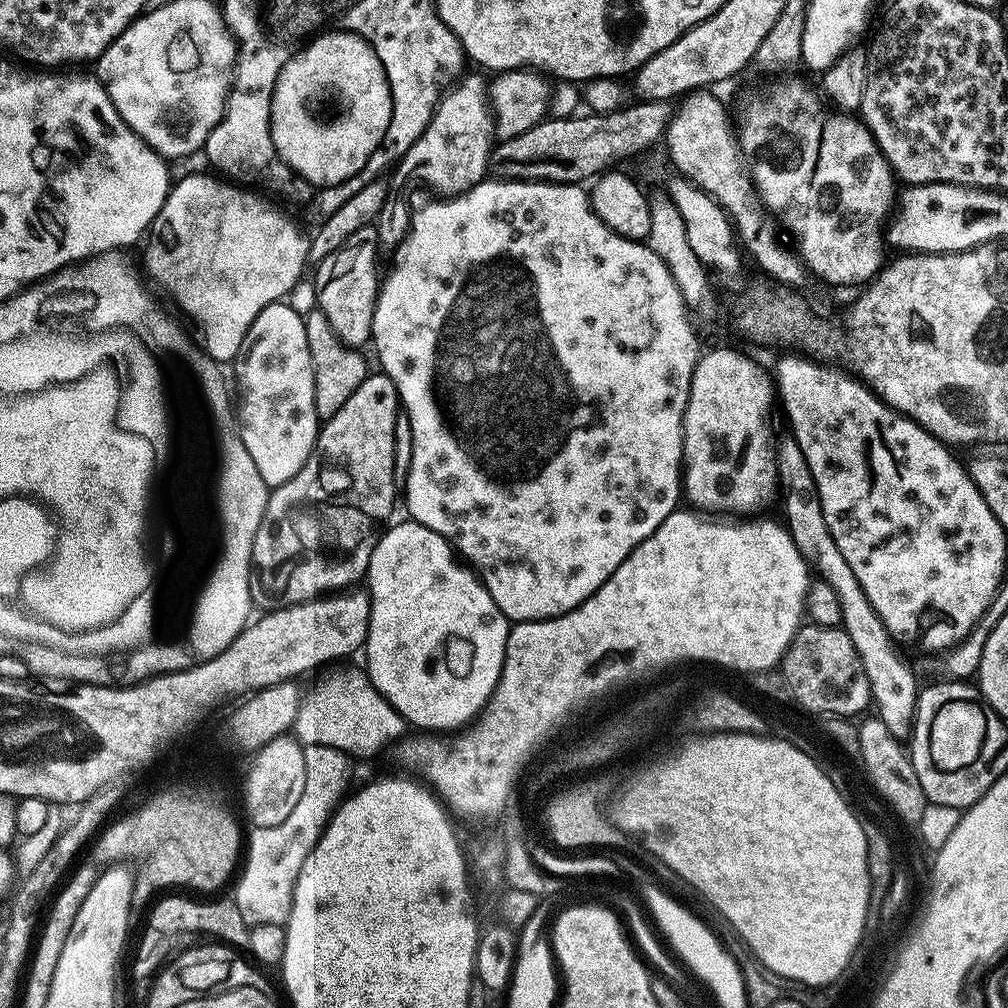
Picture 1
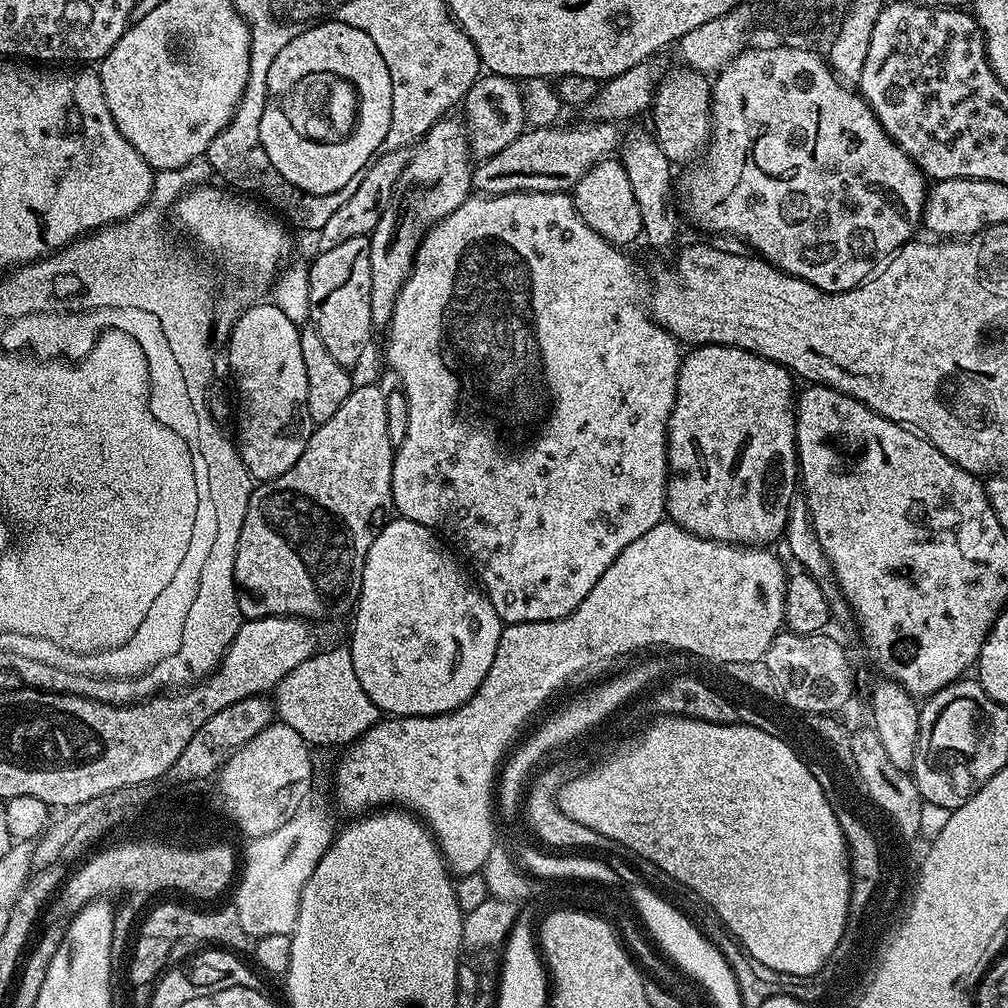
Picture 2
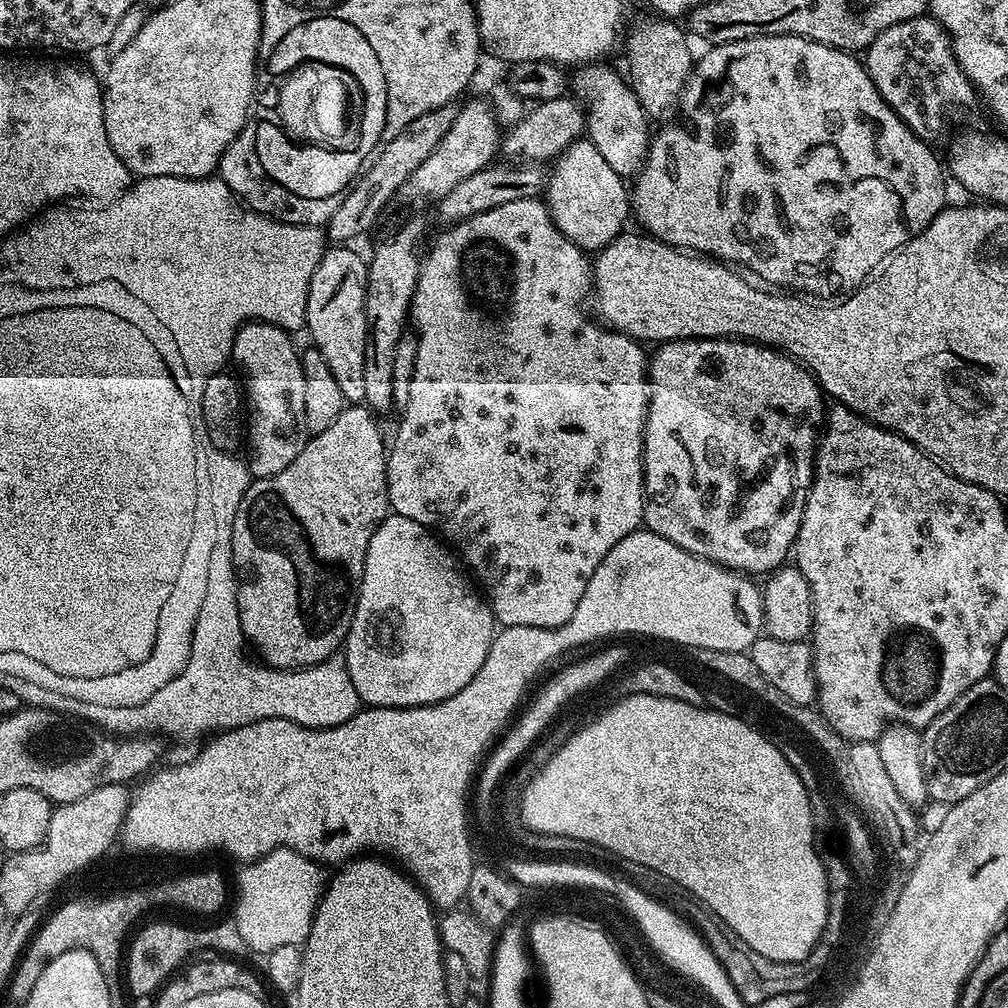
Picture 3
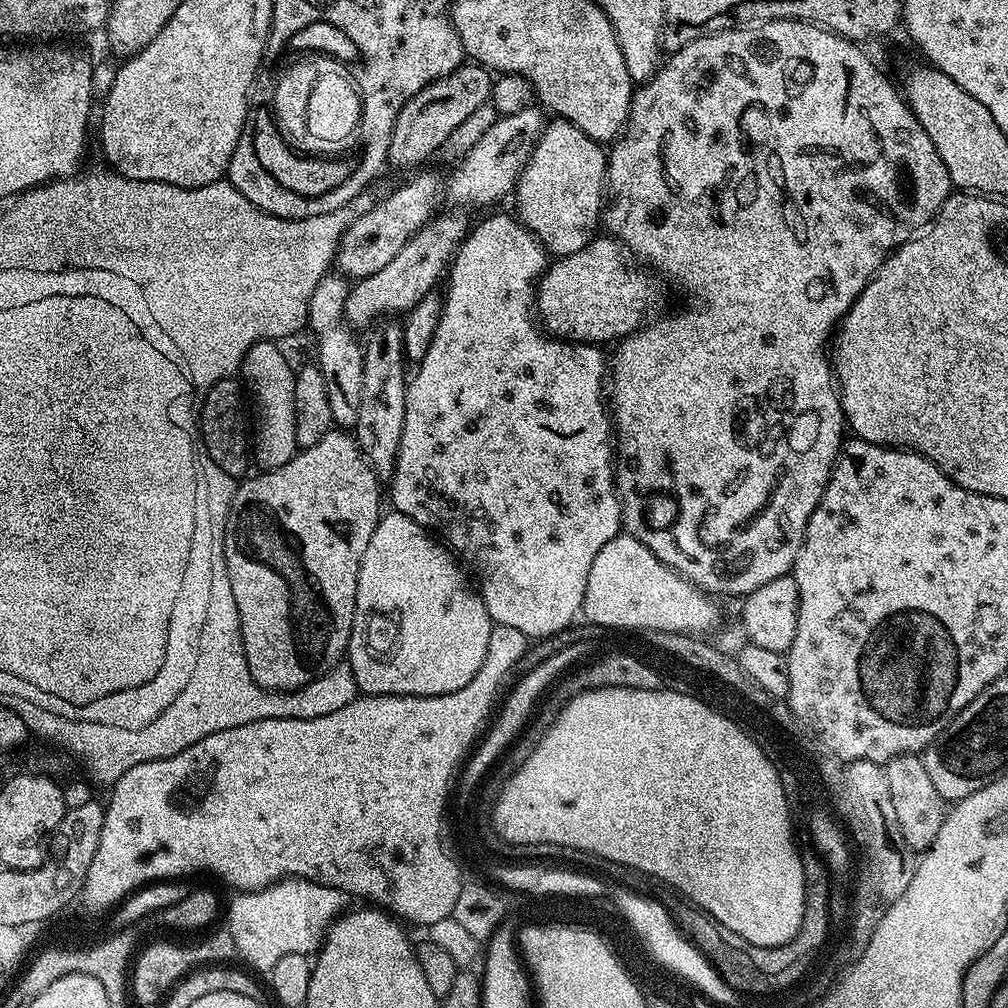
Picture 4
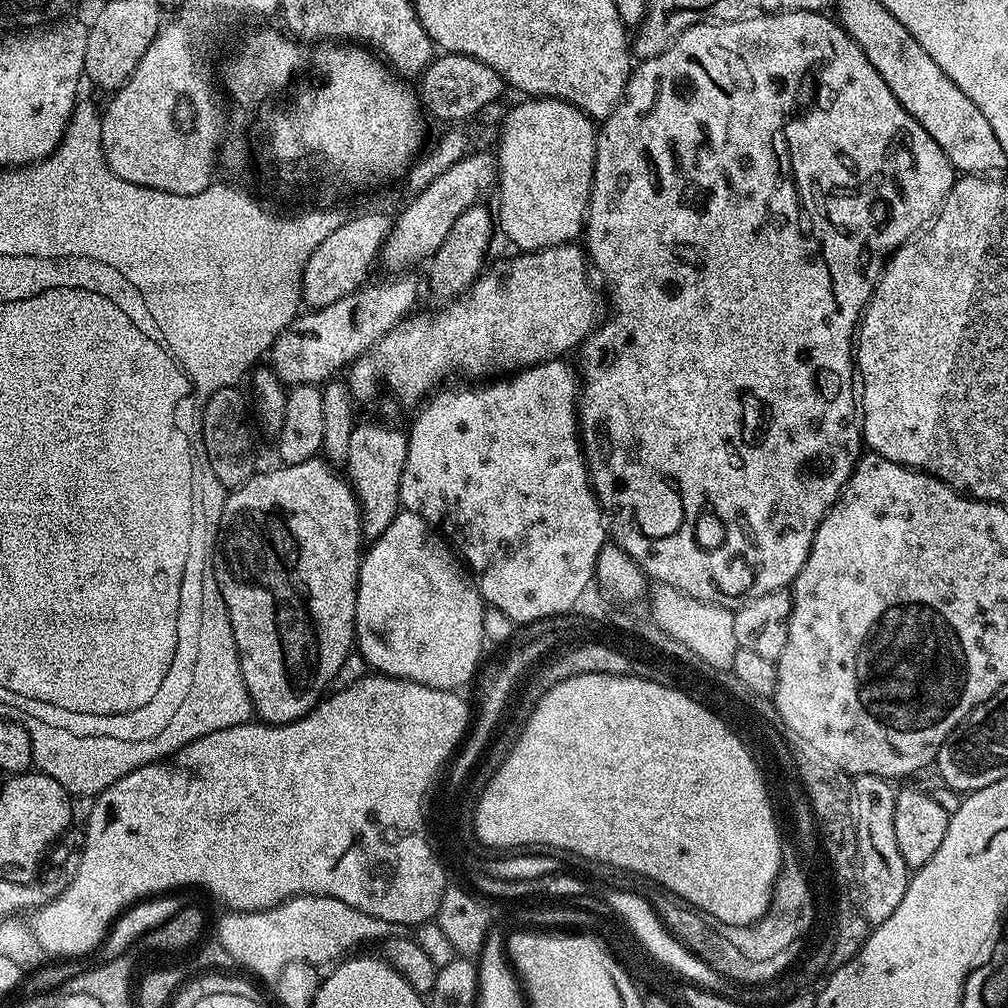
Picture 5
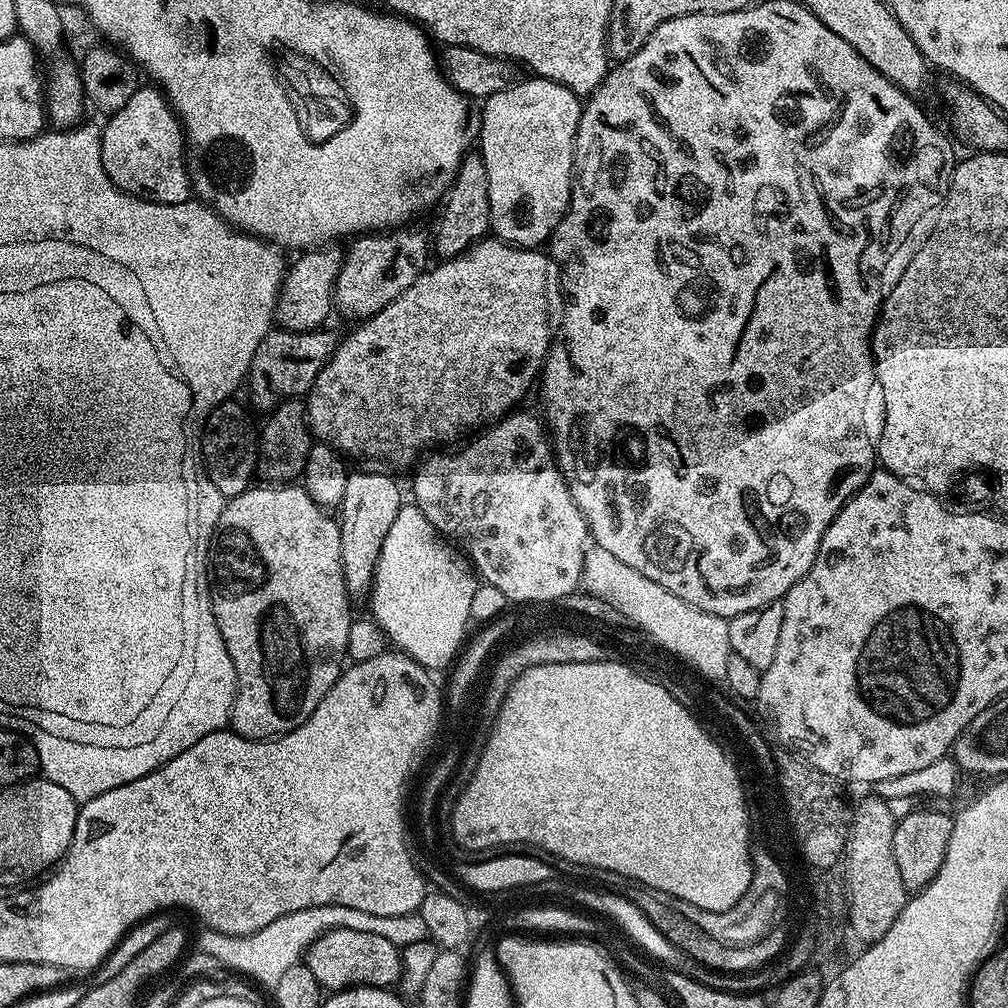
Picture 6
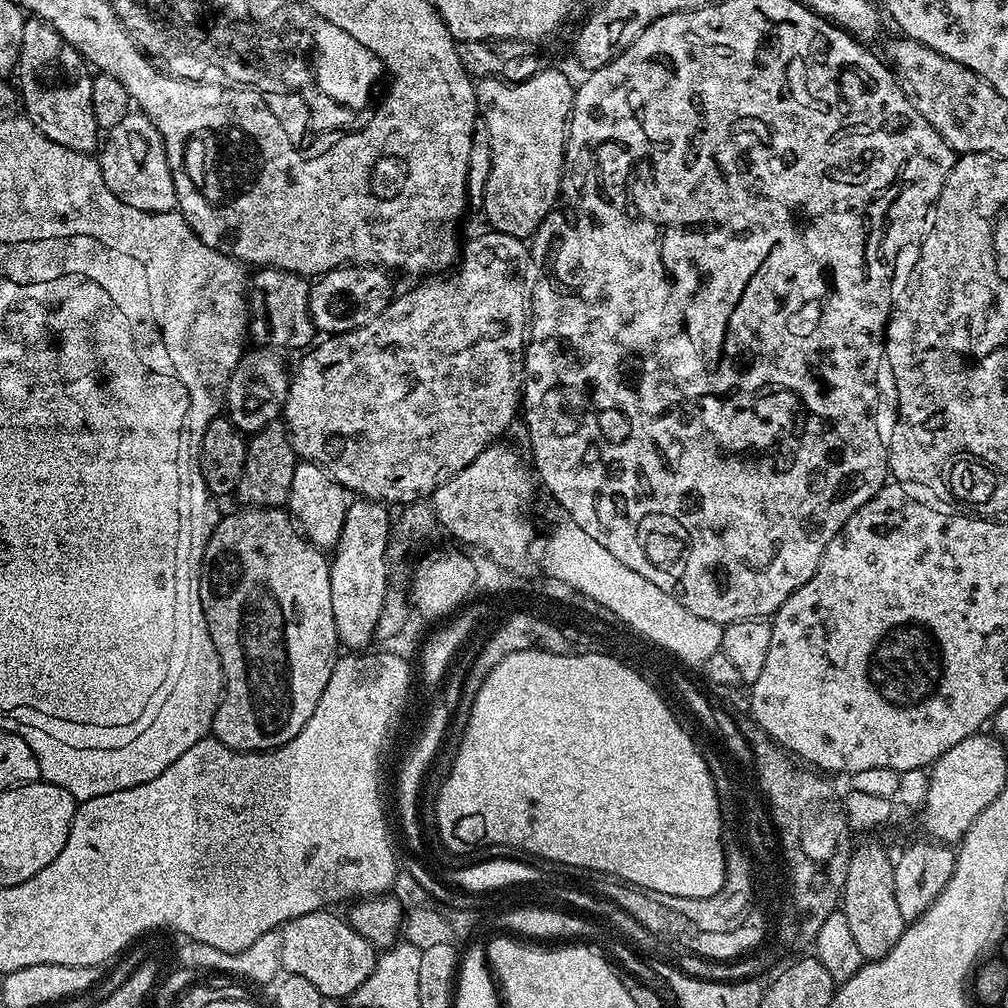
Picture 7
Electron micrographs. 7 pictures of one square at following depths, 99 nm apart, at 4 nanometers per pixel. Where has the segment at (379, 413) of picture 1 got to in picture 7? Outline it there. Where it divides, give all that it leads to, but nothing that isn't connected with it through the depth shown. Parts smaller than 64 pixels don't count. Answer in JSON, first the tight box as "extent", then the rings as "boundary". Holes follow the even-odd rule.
{"extent":[198,507,340,752],"boundary":[[[245,507],[244,512],[236,512],[233,516],[221,515],[212,537],[204,547],[204,557],[200,563],[198,573],[198,587],[200,601],[206,618],[206,626],[210,630],[210,638],[218,652],[220,669],[224,675],[224,691],[220,698],[220,705],[212,719],[211,735],[218,742],[236,752],[271,752],[274,748],[281,748],[290,738],[310,722],[310,714],[314,714],[314,706],[318,706],[318,698],[322,698],[322,690],[332,677],[332,666],[337,659],[340,639],[334,626],[334,605],[330,602],[330,560],[321,549],[306,539],[295,520],[284,508],[254,508]]]}

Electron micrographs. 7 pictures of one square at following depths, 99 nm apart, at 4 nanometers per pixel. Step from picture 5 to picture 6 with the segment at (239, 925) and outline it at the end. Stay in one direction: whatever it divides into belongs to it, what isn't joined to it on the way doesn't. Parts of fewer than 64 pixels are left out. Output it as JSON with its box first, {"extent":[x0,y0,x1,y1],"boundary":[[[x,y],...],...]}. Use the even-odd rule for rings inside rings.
{"extent":[195,904,429,990],"boundary":[[[331,904],[330,906],[314,906],[306,910],[294,910],[278,918],[278,922],[270,922],[270,926],[262,926],[262,930],[249,936],[231,936],[204,930],[197,938],[195,947],[201,952],[210,954],[211,958],[216,958],[221,969],[229,968],[232,971],[229,973],[239,974],[257,985],[265,984],[268,990],[272,990],[275,989],[278,978],[282,978],[285,970],[290,970],[290,966],[301,963],[309,946],[318,937],[335,928],[362,930],[362,934],[378,934],[378,938],[386,938],[401,950],[406,946],[414,946],[414,942],[429,939],[429,932],[419,912],[411,912],[405,916],[383,916],[354,910],[354,906]]]}

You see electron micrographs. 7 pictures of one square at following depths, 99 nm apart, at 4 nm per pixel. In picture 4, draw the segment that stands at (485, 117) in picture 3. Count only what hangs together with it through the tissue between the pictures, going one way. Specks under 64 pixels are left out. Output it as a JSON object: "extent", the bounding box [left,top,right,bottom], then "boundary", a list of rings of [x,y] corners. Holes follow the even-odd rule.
{"extent":[334,170,442,281],"boundary":[[[426,170],[417,171],[413,180],[408,180],[401,188],[394,189],[385,200],[377,199],[373,208],[362,214],[362,218],[358,218],[358,222],[354,222],[354,226],[350,226],[346,234],[342,234],[334,264],[345,277],[358,281],[370,274],[378,274],[378,270],[387,266],[398,255],[398,250],[406,246],[408,239],[427,220],[432,219],[441,207],[439,204],[440,200],[442,204],[442,180],[432,172],[422,171]]]}

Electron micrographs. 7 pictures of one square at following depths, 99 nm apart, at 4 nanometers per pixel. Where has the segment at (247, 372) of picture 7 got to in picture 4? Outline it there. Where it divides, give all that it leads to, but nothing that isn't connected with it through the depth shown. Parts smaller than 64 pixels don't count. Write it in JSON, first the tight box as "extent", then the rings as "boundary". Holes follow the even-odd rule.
{"extent":[344,211,470,329],"boundary":[[[441,211],[433,215],[432,219],[427,220],[408,239],[406,246],[398,250],[398,255],[387,266],[382,266],[382,270],[378,270],[378,274],[370,274],[366,278],[355,281],[349,287],[344,307],[344,317],[348,320],[349,325],[357,329],[364,327],[367,329],[377,318],[384,318],[389,314],[404,314],[415,307],[424,295],[431,293],[439,280],[441,283],[442,277],[451,265],[453,256],[456,255],[456,249],[470,231],[467,211],[448,211],[452,212]]]}

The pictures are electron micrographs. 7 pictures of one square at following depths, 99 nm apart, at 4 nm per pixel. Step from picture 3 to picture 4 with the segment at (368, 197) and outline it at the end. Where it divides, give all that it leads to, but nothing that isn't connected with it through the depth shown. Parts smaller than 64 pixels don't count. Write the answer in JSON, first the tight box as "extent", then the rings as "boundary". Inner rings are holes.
{"extent":[388,62,494,169],"boundary":[[[465,62],[455,68],[450,74],[430,82],[398,114],[398,118],[392,127],[392,137],[388,147],[388,164],[396,168],[417,169],[426,160],[430,159],[435,152],[439,153],[444,147],[446,138],[478,110],[478,106],[489,103],[494,92],[494,80],[489,69],[475,63]]]}

